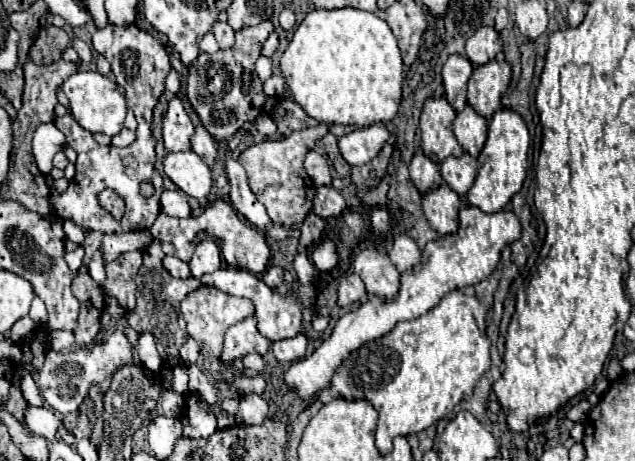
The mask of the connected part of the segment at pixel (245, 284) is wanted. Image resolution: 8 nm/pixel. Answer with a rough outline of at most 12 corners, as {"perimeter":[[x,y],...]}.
{"perimeter":[[223,268],[201,278],[255,304],[257,330],[271,342],[301,332],[315,286],[279,294],[249,270]]}

